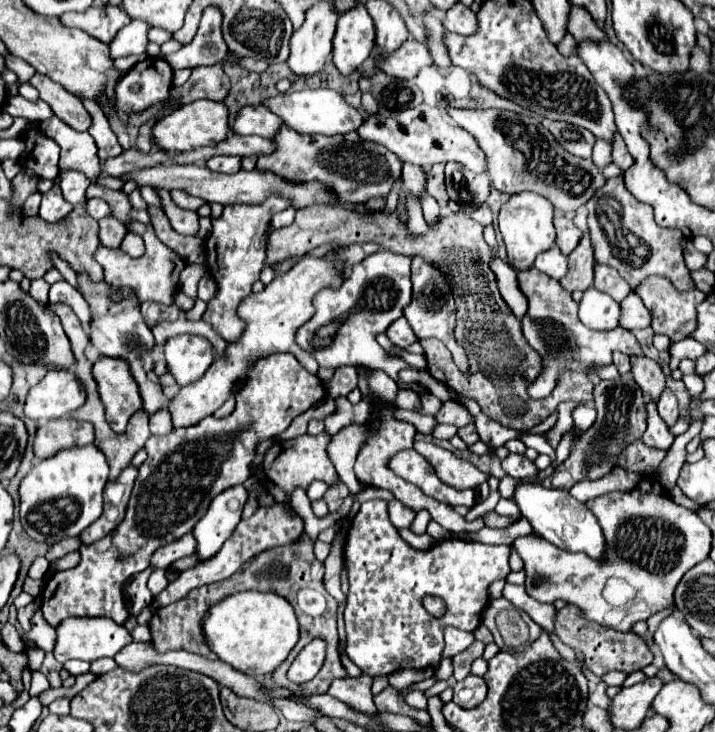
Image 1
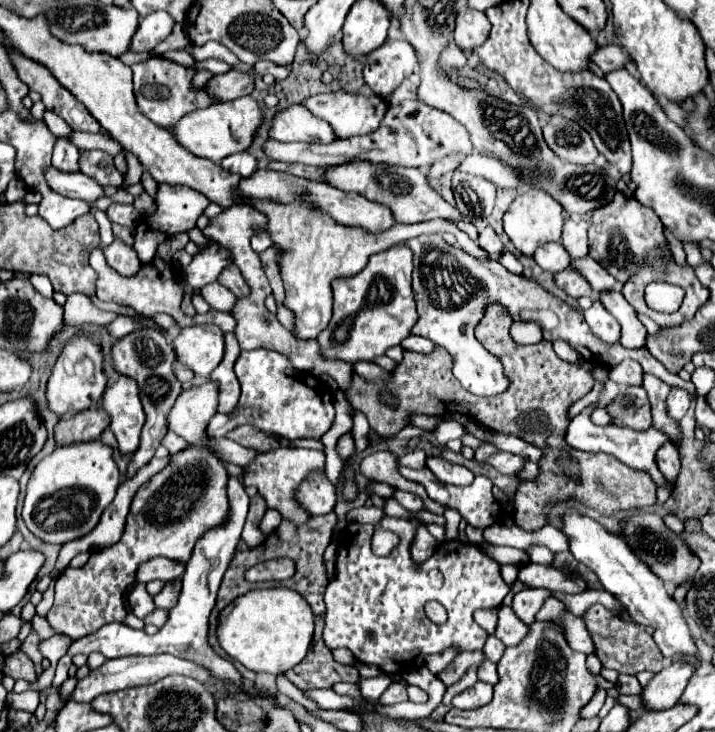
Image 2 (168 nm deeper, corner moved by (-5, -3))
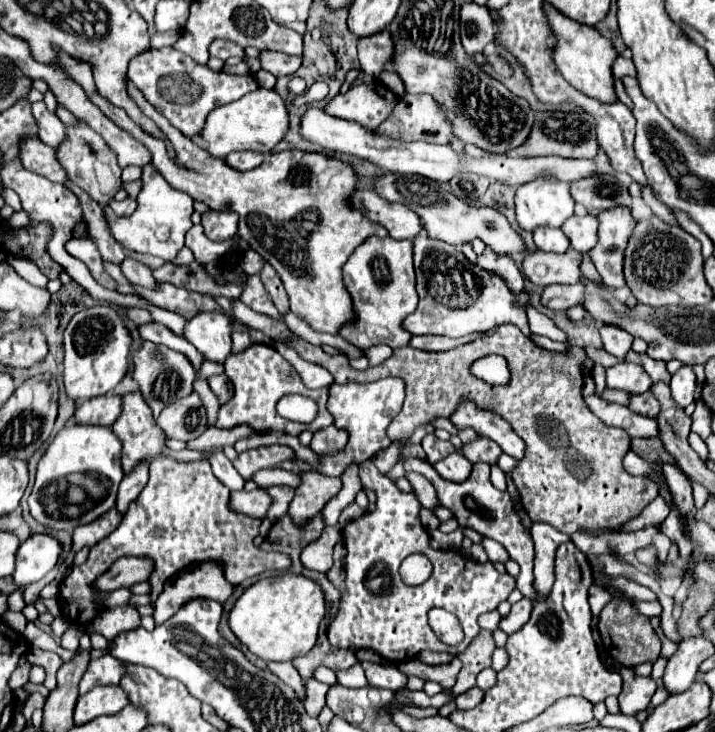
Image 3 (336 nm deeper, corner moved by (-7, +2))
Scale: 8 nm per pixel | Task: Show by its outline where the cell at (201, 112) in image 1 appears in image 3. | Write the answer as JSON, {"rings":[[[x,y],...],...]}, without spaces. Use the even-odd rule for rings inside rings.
{"rings":[[[259,87],[253,93],[243,95],[241,99],[217,107],[205,123],[205,129],[201,133],[203,141],[207,143],[207,151],[213,157],[223,159],[231,151],[257,151],[257,153],[269,153],[287,133],[289,129],[289,111],[285,101],[271,89]]]}

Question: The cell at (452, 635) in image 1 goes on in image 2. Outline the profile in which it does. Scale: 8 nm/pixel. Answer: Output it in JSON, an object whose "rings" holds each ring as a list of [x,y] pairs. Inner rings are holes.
{"rings":[[[447,648],[447,650],[439,652],[439,654],[427,656],[427,668],[429,668],[433,674],[439,674],[439,672],[443,672],[443,670],[453,662],[453,658],[455,658],[457,654],[459,654],[459,650]]]}

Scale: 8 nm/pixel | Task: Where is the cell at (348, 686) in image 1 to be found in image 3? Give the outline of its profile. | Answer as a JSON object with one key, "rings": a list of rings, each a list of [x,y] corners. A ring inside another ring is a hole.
{"rings":[[[317,667],[317,669],[313,671],[313,677],[315,677],[317,681],[321,681],[321,683],[327,683],[327,685],[335,685],[335,683],[337,683],[335,673],[333,673],[331,669],[327,669],[327,667]]]}

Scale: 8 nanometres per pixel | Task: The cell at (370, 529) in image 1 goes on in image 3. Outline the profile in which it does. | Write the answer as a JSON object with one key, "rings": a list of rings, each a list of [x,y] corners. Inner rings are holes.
{"rings":[[[372,460],[362,463],[359,476],[364,488],[376,493],[376,507],[373,513],[363,515],[355,521],[347,523],[347,527],[343,529],[343,541],[345,541],[345,547],[347,547],[347,557],[345,557],[347,579],[345,579],[345,593],[341,597],[339,613],[335,615],[335,619],[331,621],[331,627],[329,627],[331,645],[337,647],[337,649],[349,649],[351,645],[355,645],[359,649],[369,647],[375,653],[379,653],[383,659],[395,661],[395,663],[413,659],[415,655],[419,655],[425,649],[429,649],[429,651],[449,651],[453,655],[461,653],[479,633],[477,617],[481,613],[495,611],[497,605],[501,601],[505,601],[509,597],[509,593],[515,589],[515,579],[511,575],[499,575],[489,561],[477,563],[477,561],[473,561],[465,555],[461,557],[459,551],[435,551],[435,549],[431,549],[429,533],[425,531],[425,527],[419,521],[421,503],[417,501],[417,497],[413,493],[404,493],[399,490],[394,481],[380,474]],[[413,553],[423,553],[433,563],[433,575],[423,585],[417,585],[417,587],[405,585],[401,581],[401,575],[389,575],[389,573],[399,571],[401,561],[407,555],[413,555]],[[433,607],[445,609],[445,611],[453,613],[455,617],[459,617],[459,621],[463,625],[463,633],[465,633],[465,639],[459,645],[445,645],[433,633],[433,629],[427,623],[427,613]]]}

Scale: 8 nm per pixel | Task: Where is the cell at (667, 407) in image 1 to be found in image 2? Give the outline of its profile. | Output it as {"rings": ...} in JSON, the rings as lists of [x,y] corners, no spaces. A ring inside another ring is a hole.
{"rings":[[[671,388],[671,394],[667,398],[667,412],[669,412],[669,416],[675,422],[679,422],[685,416],[685,412],[687,412],[689,402],[691,402],[691,394],[689,392],[685,392],[683,388]]]}

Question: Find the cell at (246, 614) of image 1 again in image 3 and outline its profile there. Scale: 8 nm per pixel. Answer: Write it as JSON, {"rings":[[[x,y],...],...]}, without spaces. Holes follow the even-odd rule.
{"rings":[[[285,573],[281,577],[259,579],[245,589],[229,615],[229,627],[257,657],[265,661],[291,661],[315,645],[323,617],[325,597],[321,587],[303,575]]]}

